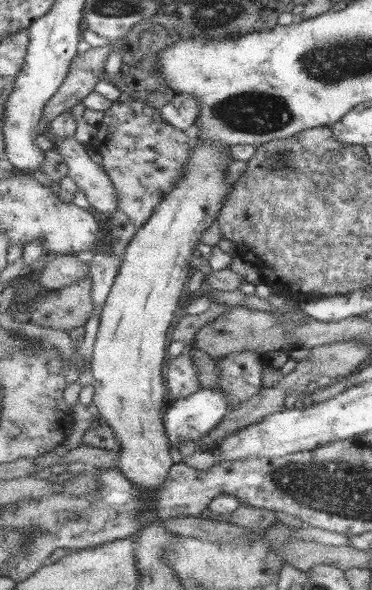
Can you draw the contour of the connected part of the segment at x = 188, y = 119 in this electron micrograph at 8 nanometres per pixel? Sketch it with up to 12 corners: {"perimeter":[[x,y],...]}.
{"perimeter":[[177,94],[161,117],[181,131],[198,125],[201,105]]}

